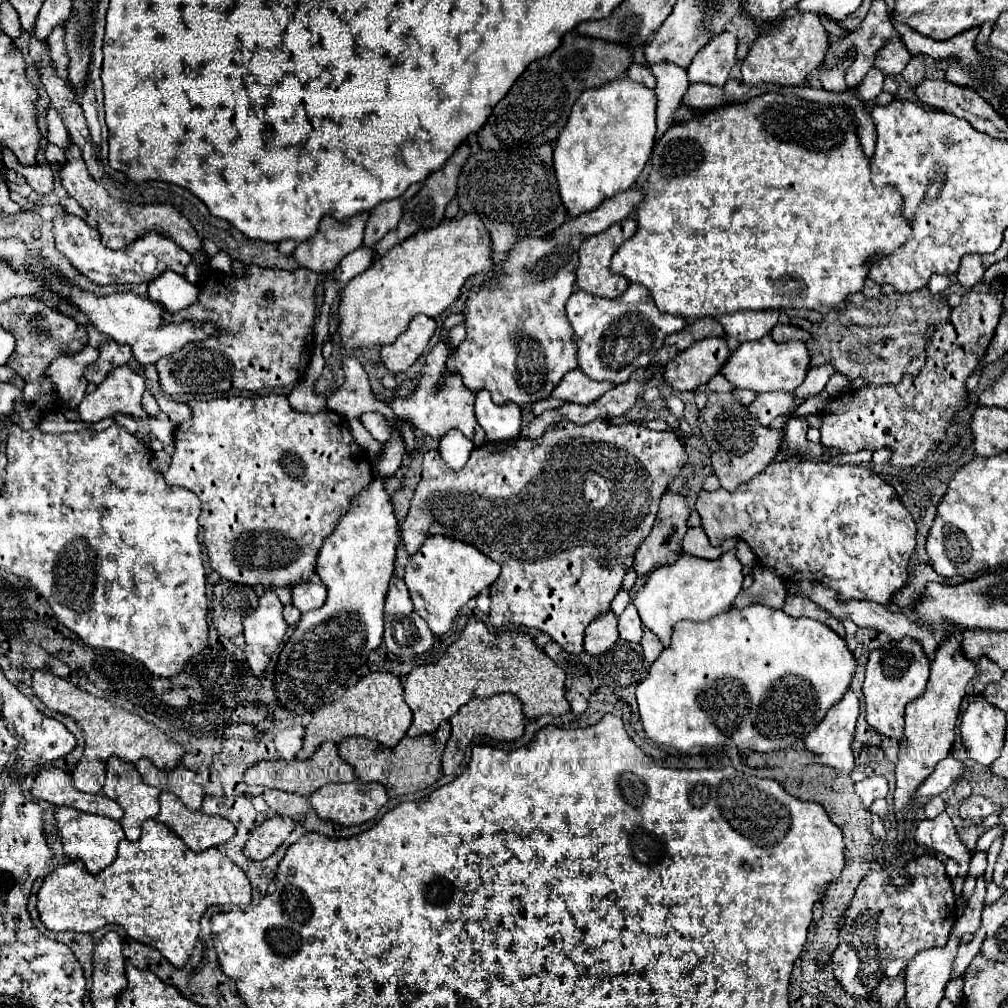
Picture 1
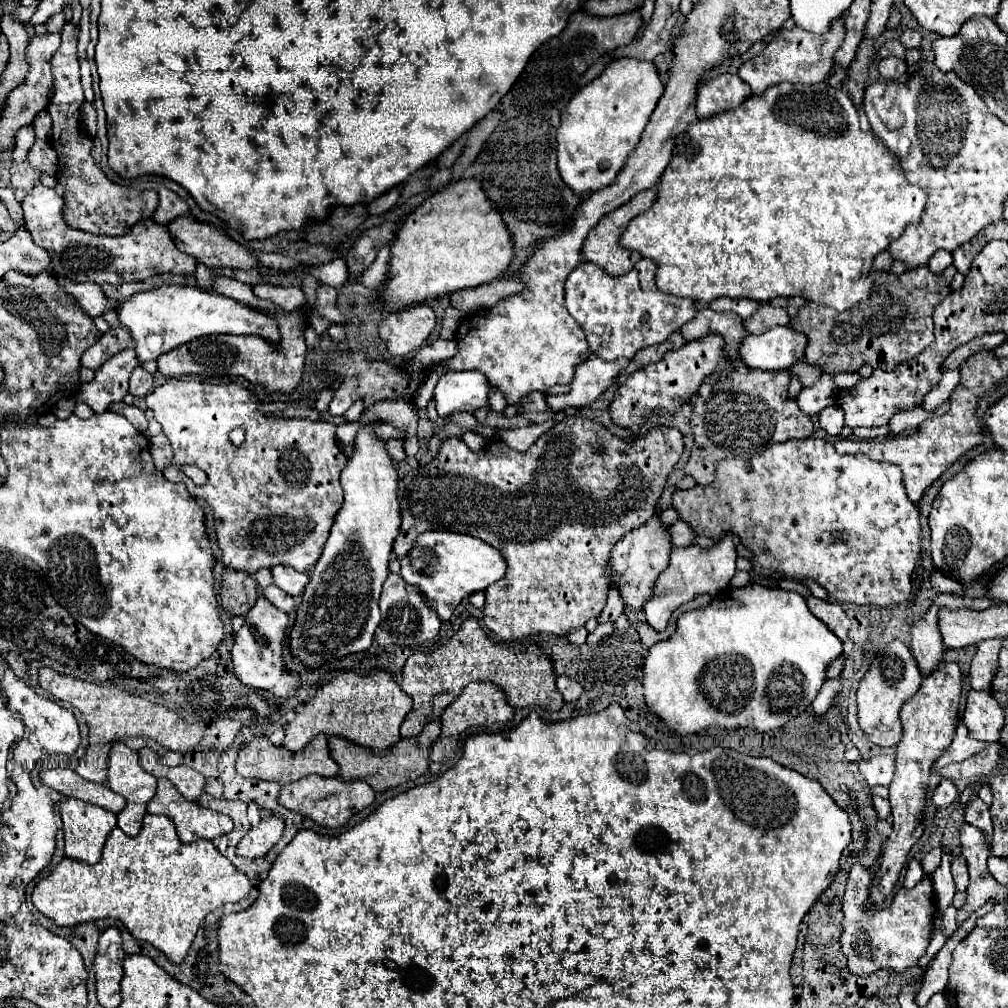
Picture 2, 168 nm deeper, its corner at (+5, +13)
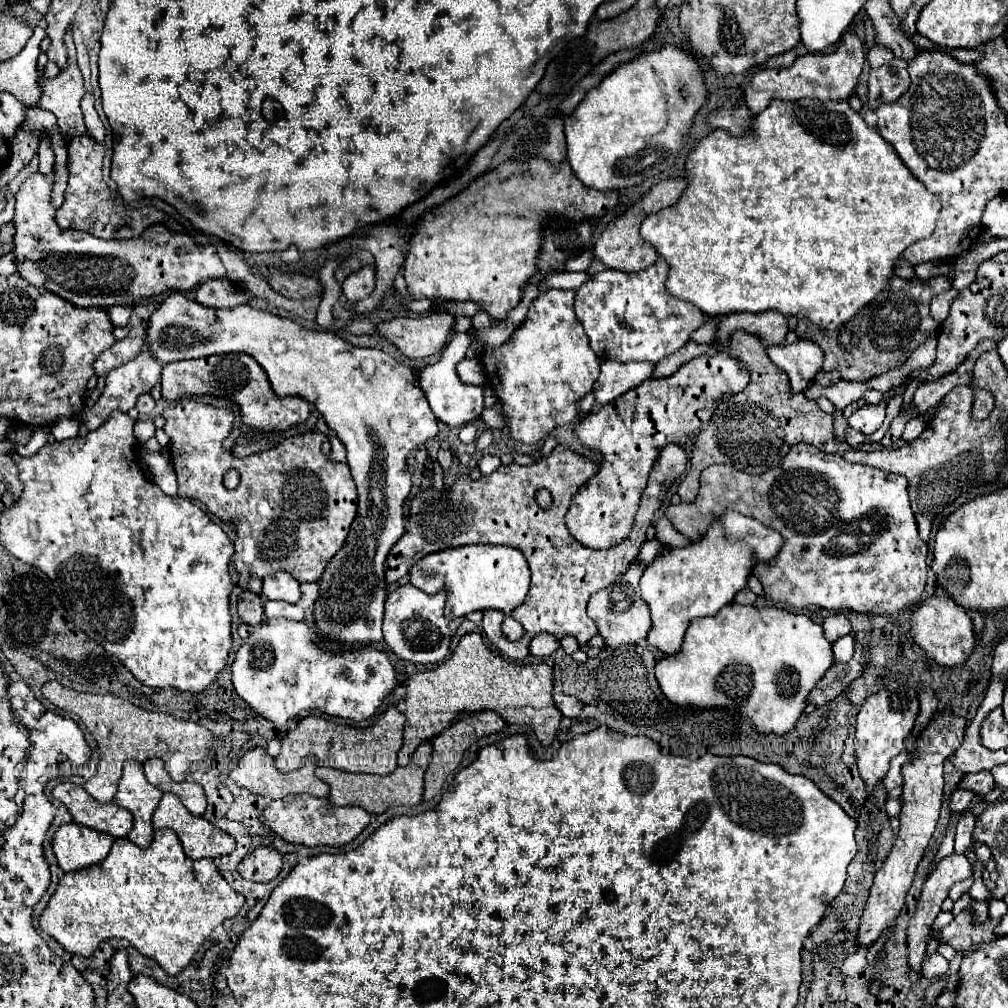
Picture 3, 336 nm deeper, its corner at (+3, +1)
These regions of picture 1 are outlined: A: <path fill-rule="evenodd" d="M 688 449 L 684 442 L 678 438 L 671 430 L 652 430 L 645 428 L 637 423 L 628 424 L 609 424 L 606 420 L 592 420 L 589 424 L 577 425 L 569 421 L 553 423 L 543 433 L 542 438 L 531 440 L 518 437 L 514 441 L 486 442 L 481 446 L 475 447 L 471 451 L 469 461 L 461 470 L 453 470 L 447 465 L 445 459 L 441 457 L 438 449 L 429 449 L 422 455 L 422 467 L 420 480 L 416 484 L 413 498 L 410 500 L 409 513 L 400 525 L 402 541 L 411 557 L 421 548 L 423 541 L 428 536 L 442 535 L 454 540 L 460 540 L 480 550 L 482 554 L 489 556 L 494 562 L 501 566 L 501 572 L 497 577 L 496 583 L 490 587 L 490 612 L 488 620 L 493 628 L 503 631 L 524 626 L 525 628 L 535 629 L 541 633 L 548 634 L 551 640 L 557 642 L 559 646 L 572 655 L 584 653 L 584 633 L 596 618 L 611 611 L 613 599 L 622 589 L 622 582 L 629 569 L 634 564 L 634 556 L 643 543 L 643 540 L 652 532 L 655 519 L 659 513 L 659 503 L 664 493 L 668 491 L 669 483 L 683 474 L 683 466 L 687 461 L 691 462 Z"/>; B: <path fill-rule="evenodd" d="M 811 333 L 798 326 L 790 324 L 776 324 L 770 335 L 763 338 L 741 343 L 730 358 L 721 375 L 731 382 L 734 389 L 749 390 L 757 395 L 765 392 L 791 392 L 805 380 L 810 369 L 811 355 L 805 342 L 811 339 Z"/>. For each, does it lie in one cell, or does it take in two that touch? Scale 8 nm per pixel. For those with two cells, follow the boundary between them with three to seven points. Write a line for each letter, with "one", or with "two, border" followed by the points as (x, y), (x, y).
A: one
B: two, border (770, 335), (777, 342), (792, 339), (800, 340), (803, 343)

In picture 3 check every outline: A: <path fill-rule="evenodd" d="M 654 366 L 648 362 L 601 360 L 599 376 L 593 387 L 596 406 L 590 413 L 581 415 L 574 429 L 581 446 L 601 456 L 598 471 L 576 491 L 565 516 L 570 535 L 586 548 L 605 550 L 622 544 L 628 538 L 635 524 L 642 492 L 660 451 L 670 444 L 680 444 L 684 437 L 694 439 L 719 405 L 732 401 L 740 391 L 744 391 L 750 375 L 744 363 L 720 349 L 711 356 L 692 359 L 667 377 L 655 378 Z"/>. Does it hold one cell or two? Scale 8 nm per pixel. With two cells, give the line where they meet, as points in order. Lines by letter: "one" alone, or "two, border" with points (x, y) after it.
A: two, border (653, 376), (633, 386), (612, 401), (596, 406)

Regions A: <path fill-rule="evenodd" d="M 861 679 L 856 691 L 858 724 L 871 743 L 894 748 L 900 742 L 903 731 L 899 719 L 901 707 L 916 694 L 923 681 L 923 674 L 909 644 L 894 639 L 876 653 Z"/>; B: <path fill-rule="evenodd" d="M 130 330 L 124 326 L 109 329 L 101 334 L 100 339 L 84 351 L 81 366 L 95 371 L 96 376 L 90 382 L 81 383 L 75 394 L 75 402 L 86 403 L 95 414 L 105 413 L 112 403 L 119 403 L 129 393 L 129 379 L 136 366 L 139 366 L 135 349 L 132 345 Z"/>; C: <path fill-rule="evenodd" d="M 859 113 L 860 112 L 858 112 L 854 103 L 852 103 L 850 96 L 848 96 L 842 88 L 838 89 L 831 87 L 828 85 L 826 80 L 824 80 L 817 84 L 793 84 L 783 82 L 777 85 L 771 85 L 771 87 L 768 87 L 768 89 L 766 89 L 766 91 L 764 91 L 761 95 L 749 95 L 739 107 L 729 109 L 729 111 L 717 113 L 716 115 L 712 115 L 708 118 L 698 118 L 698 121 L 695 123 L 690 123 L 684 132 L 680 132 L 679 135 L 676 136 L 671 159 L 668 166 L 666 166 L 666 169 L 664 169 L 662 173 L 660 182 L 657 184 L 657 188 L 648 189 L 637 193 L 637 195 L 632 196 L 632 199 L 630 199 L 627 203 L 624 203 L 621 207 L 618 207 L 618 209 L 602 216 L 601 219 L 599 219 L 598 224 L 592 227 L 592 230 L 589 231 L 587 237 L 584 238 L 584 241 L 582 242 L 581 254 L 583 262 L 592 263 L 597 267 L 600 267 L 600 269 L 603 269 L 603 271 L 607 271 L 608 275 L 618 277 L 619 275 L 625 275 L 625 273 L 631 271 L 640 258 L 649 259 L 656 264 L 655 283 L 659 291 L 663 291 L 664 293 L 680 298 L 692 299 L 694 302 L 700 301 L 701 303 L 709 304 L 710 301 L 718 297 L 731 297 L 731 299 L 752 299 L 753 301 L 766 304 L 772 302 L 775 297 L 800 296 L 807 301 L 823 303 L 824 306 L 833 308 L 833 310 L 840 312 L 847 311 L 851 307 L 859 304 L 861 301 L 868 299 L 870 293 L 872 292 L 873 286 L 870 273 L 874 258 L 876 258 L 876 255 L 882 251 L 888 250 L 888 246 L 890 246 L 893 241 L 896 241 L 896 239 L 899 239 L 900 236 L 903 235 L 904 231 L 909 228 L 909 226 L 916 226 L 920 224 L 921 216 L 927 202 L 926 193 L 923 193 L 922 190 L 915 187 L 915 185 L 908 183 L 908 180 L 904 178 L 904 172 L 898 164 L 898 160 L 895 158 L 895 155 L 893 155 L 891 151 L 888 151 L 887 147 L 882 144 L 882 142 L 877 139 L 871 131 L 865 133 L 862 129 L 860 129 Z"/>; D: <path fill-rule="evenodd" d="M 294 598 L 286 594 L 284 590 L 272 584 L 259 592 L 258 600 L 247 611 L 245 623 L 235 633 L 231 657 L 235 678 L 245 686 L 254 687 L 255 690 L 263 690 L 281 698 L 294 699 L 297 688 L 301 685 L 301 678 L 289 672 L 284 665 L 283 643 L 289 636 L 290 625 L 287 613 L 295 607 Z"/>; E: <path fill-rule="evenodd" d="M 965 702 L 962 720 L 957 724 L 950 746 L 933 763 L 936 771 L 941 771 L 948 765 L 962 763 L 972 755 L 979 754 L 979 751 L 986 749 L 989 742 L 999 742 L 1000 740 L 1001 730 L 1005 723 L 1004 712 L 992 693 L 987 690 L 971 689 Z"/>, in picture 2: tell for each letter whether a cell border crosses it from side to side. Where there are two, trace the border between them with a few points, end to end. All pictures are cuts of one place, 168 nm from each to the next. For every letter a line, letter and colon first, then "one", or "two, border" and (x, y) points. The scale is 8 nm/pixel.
A: one
B: two, border (132, 345), (110, 356), (95, 371)
C: two, border (656, 189), (651, 205), (625, 227), (617, 241), (620, 246), (637, 252), (641, 257)
D: two, border (263, 591), (264, 596), (269, 601), (286, 613)
E: two, border (961, 722), (974, 738), (988, 742)

